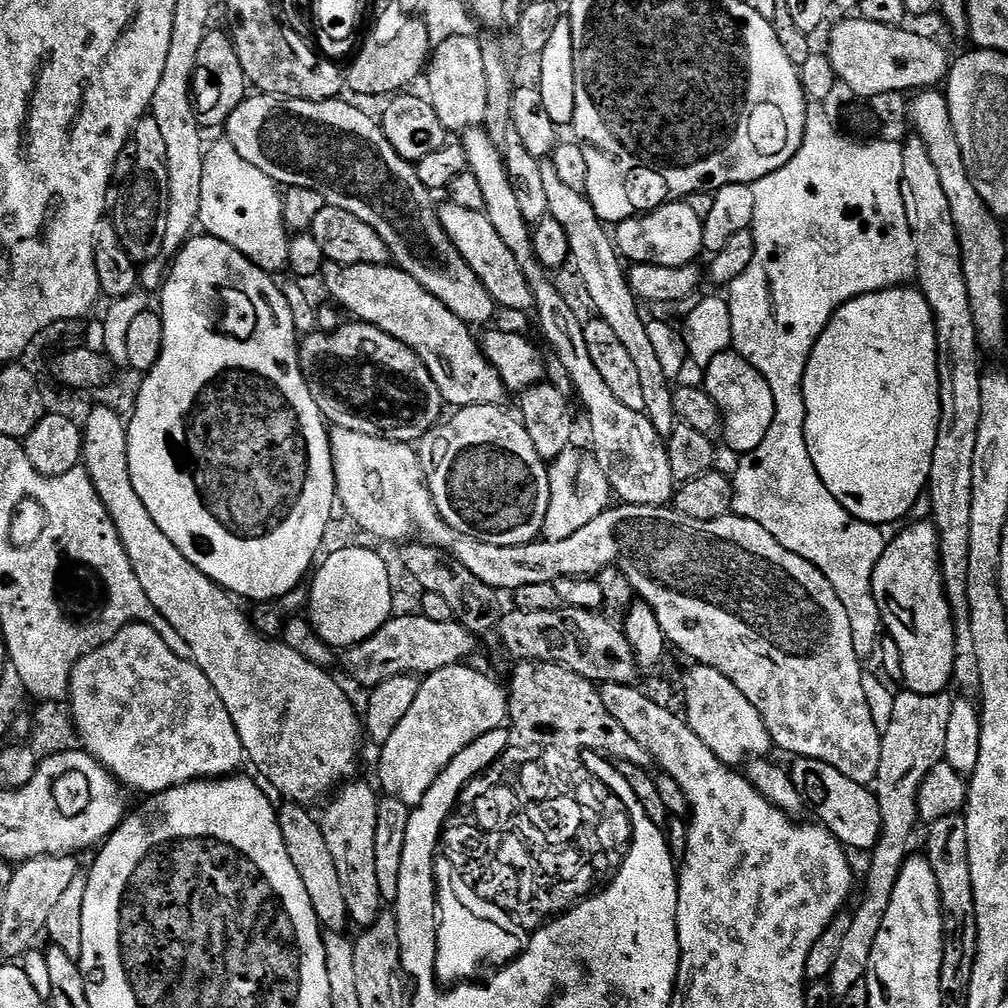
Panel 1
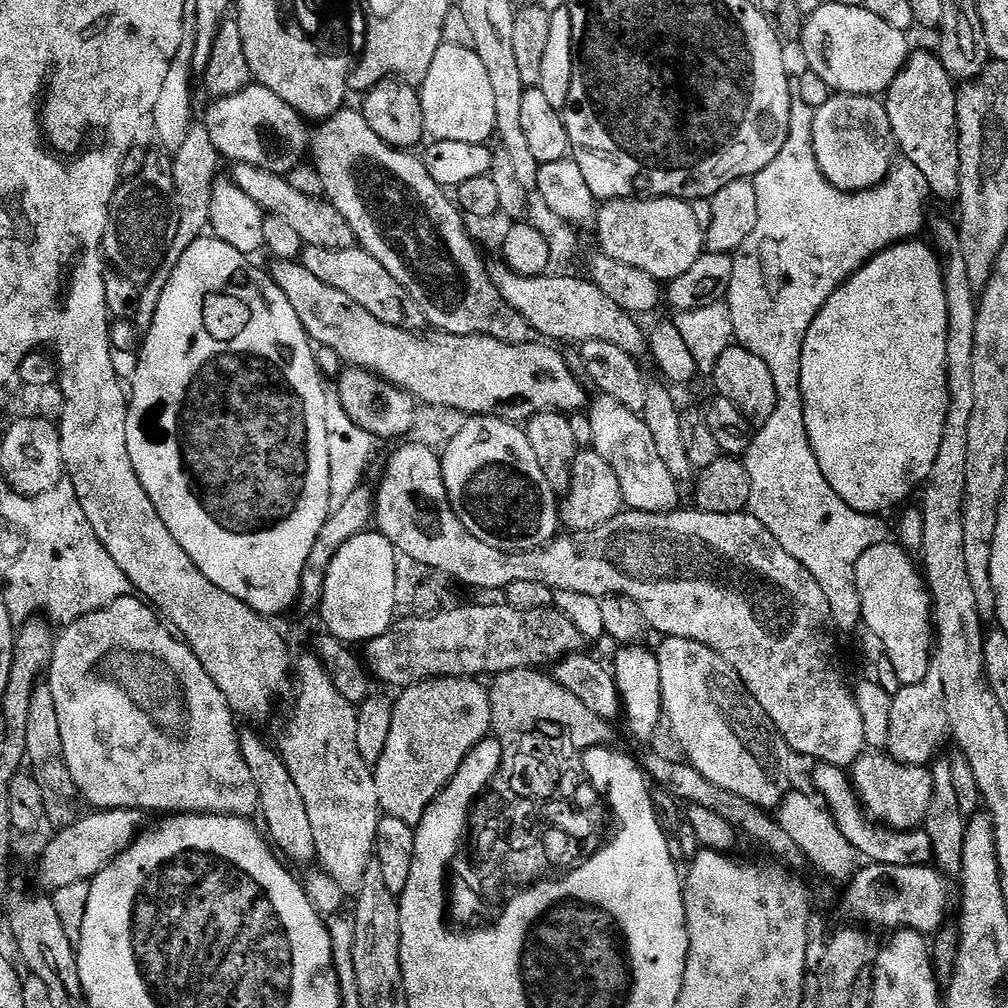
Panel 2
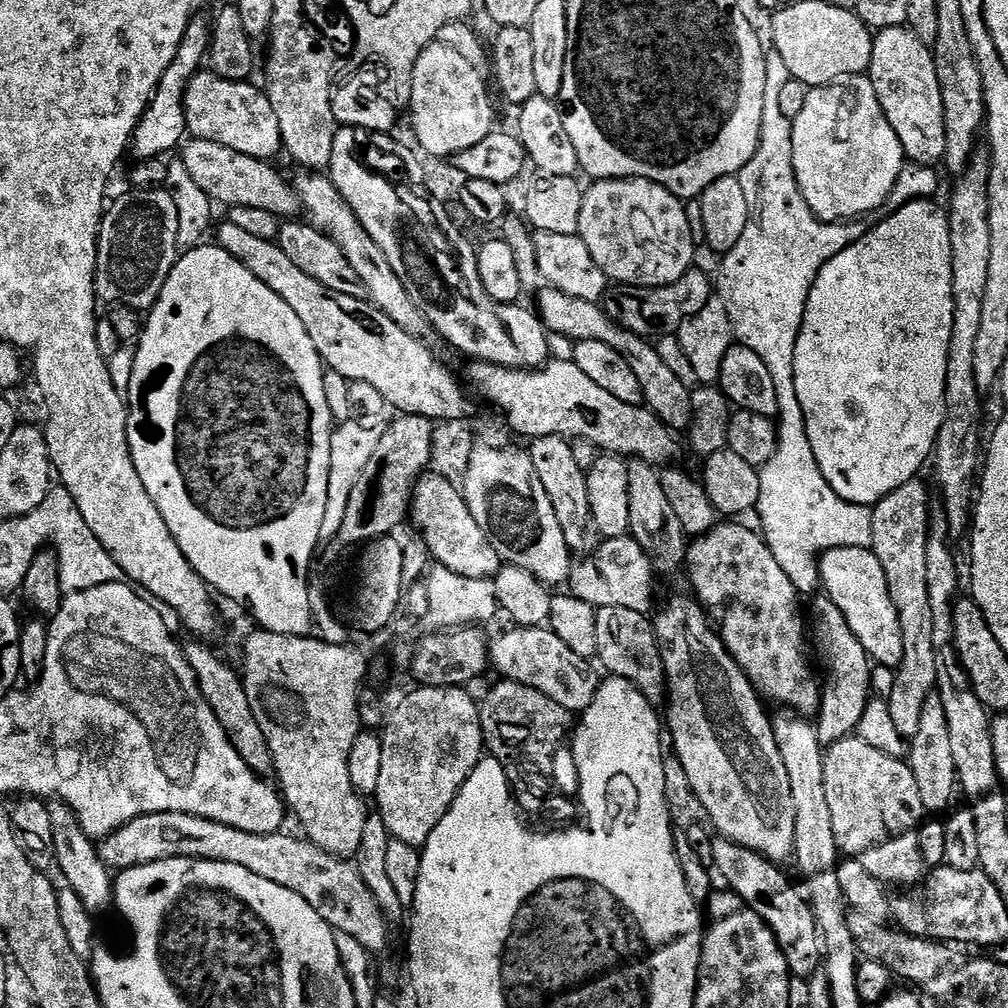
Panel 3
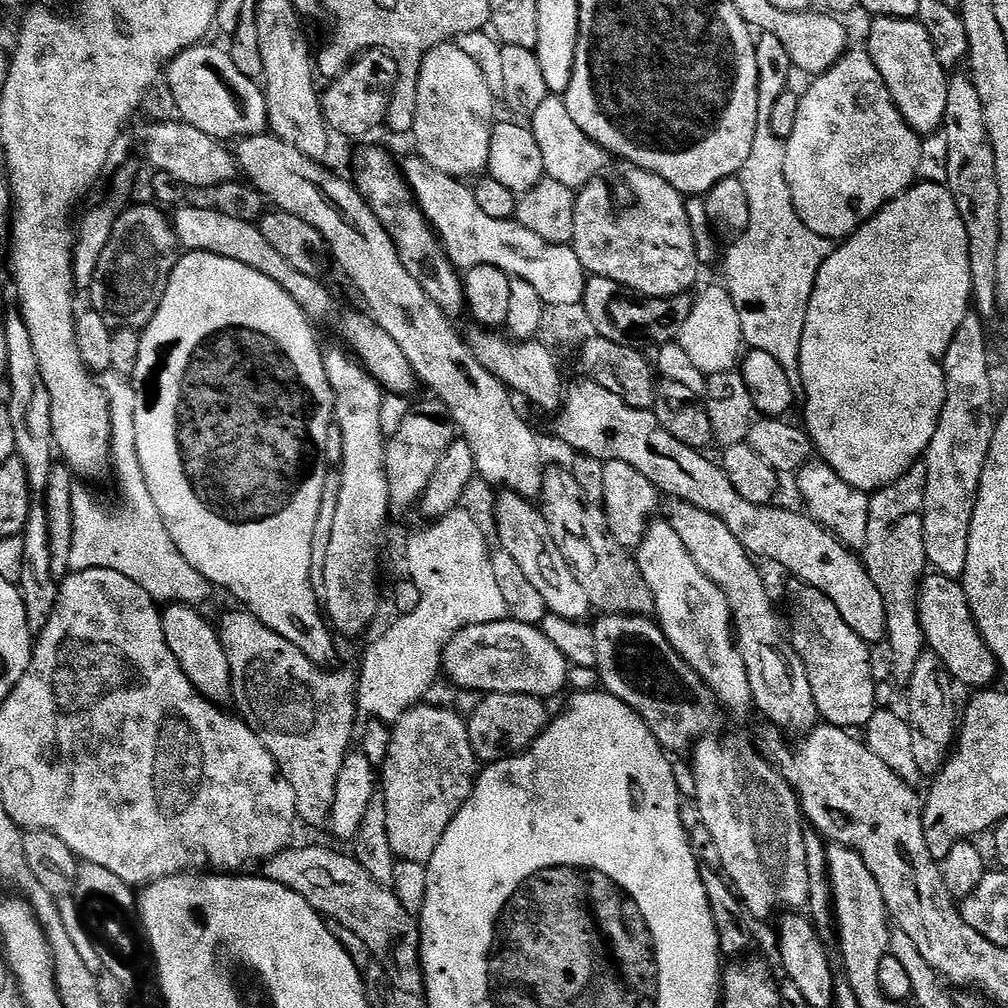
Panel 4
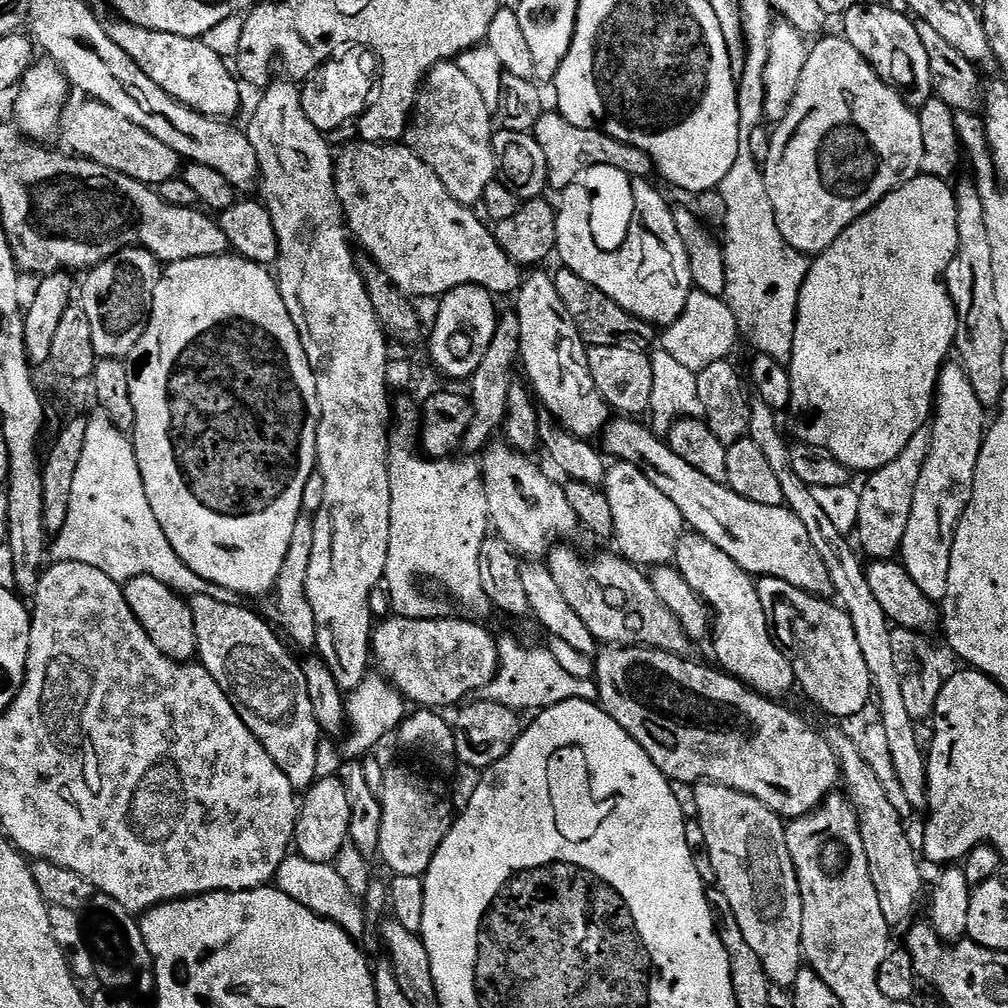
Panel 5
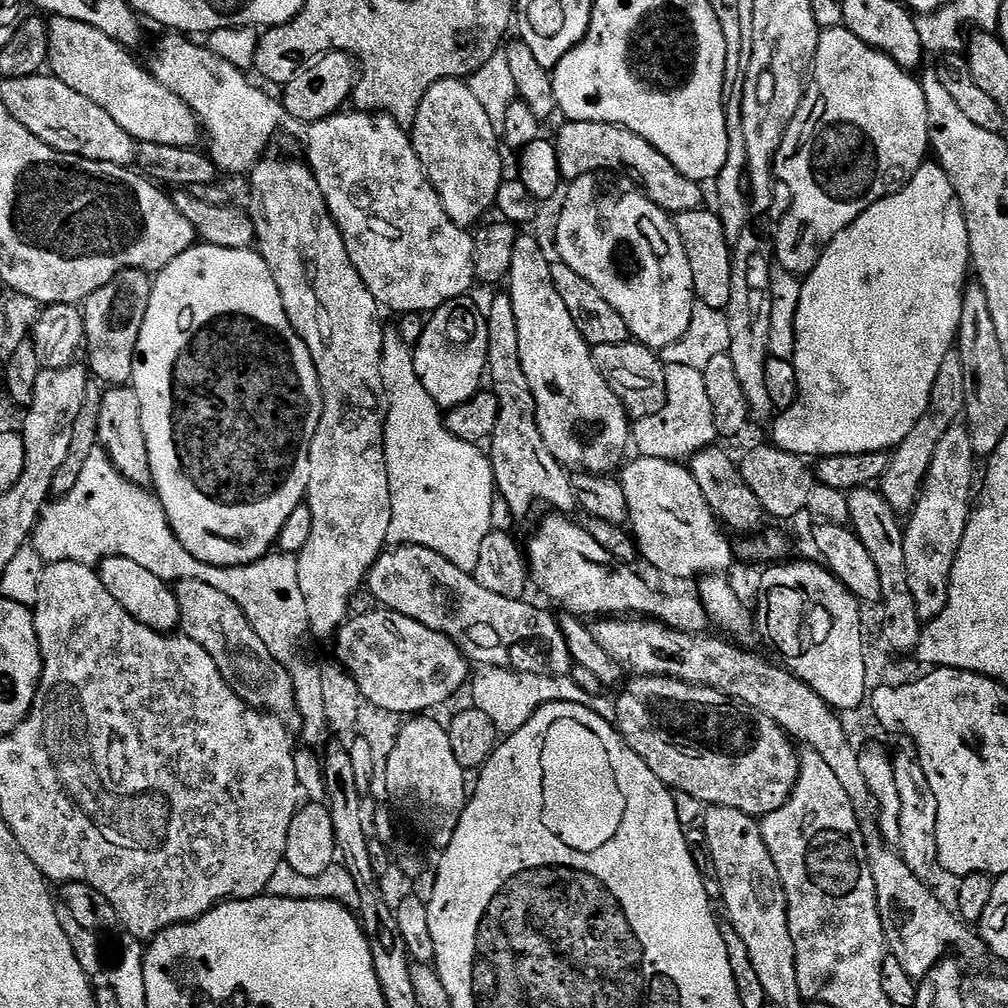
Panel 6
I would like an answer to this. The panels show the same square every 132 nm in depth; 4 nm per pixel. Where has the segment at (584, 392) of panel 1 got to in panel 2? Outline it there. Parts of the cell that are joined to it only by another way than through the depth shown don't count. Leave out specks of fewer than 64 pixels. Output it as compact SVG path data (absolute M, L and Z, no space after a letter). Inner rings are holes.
M603 394L591 397L588 412L588 432L592 435L591 451L598 453L606 462L610 462L610 470L618 474L618 486L622 486L622 498L625 505L633 512L675 512L680 500L677 481L658 458L658 448L654 446L654 438L650 435L650 426L646 426L643 415L631 412L622 402Z

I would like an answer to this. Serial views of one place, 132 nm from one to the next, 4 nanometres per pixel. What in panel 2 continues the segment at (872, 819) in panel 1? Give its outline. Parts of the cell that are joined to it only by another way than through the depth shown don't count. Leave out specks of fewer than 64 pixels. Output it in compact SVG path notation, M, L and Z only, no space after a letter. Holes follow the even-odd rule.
M817 763L815 768L816 773L813 774L812 780L816 783L817 790L815 789L815 791L818 793L819 799L831 812L834 822L838 826L838 830L842 830L846 842L850 842L850 846L854 846L865 861L873 864L889 864L890 866L928 866L933 863L930 834L926 834L922 830L898 832L887 826L877 826L861 808L860 801L856 799L852 781L845 769L822 763Z

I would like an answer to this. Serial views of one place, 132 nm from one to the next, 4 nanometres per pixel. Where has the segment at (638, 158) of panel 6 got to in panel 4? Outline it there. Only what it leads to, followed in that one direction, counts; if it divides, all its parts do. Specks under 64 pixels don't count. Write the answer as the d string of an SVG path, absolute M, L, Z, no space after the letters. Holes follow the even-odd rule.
M550 94L538 110L530 118L530 127L534 138L538 142L538 150L542 152L545 177L554 182L560 182L562 186L579 190L589 184L590 181L603 177L607 170L610 157L603 148L596 147L582 130L568 117L568 111L563 99L559 95Z

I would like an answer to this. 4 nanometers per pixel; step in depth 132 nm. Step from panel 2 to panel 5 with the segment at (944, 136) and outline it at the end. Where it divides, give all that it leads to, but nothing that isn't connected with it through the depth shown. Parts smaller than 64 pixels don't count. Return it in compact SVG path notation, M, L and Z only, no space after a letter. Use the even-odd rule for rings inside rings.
M879 2L872 4L853 3L842 17L844 39L858 50L875 68L877 74L895 86L904 101L917 110L923 108L934 96L934 56L928 53L917 25L903 12L882 6Z

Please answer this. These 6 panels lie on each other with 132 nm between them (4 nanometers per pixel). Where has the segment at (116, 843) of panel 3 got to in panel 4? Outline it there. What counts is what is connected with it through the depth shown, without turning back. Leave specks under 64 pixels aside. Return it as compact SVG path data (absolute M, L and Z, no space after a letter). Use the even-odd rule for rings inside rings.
M289 846L267 861L263 865L263 879L273 880L275 884L294 890L294 894L306 898L311 908L333 925L341 924L339 927L343 931L354 934L354 938L362 938L362 942L368 947L369 957L377 960L386 970L393 993L401 997L421 995L424 992L424 968L420 965L420 925L417 917L407 912L398 902L391 887L374 882L374 878L370 878L370 874L366 874L366 870L362 870L362 866L351 855L343 856L342 853L331 852L328 848L296 847Z

